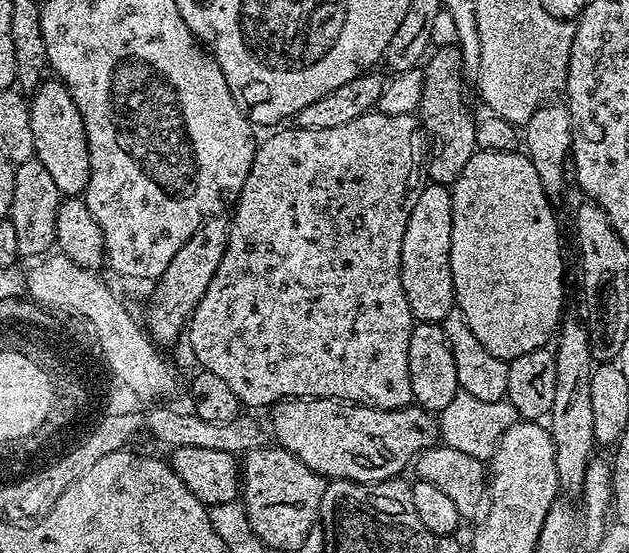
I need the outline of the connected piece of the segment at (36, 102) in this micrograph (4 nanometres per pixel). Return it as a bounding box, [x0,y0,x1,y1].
[29,80,89,196]

